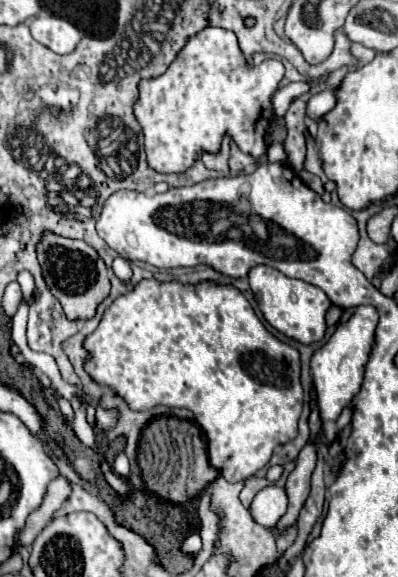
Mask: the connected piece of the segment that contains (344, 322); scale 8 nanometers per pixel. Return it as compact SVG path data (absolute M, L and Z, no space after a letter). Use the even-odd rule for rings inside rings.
M354 306L342 310L342 316L338 320L336 332L332 338L312 356L312 380L318 394L318 408L322 420L336 420L344 406L350 404L350 400L360 390L364 368L368 364L374 336L376 336L376 324L378 324L378 310L374 306Z

